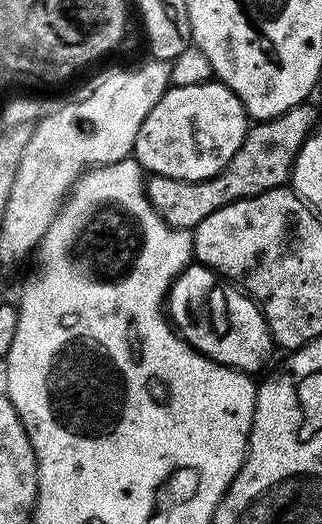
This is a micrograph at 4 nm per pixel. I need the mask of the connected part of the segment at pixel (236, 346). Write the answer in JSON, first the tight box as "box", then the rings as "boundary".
{"box":[167,265,275,373],"boundary":[[[190,265],[174,279],[167,296],[167,315],[177,334],[200,355],[235,371],[254,373],[275,351],[269,322],[261,308],[240,286],[223,281],[210,267]]]}

